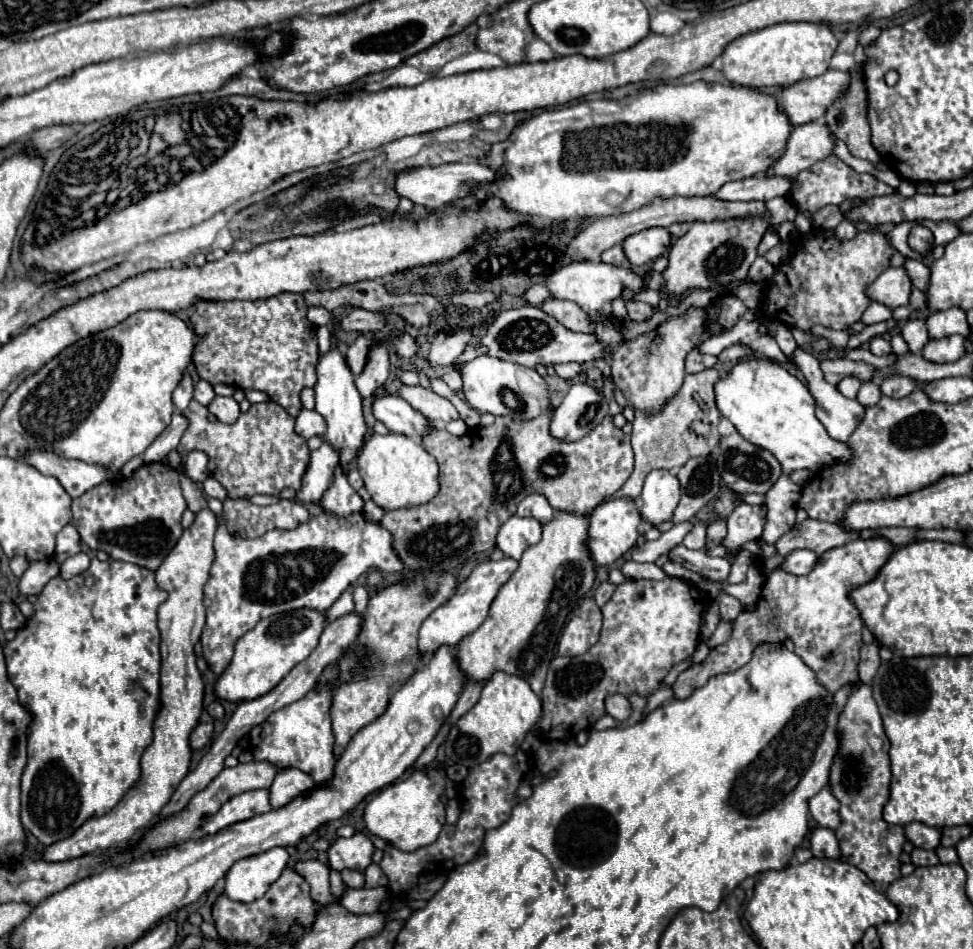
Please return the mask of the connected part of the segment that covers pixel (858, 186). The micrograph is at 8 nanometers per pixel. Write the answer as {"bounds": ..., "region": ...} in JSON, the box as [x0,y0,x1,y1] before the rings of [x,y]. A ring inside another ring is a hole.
{"bounds":[790,155,894,235],"region":[[[830,155],[824,161],[814,163],[814,167],[800,171],[794,177],[794,189],[790,191],[790,199],[798,209],[798,215],[794,220],[795,227],[802,235],[811,232],[813,221],[808,220],[802,215],[802,212],[816,213],[818,209],[822,209],[826,205],[840,205],[846,199],[854,199],[854,197],[872,199],[872,197],[882,197],[882,195],[890,195],[890,193],[894,193],[894,189],[890,185],[886,185],[884,181],[878,181],[870,173],[856,173],[852,167],[848,167],[836,155]]]}

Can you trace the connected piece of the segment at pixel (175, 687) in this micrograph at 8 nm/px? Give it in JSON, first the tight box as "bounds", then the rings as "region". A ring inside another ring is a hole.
{"bounds":[42,509,218,861],"region":[[[202,509],[200,513],[196,513],[194,521],[190,527],[184,529],[182,537],[178,539],[176,547],[166,555],[164,563],[158,567],[156,571],[156,583],[160,589],[168,591],[168,599],[160,605],[158,609],[158,627],[160,627],[160,633],[162,633],[162,643],[160,643],[160,653],[162,653],[162,669],[160,669],[160,701],[162,701],[162,707],[160,707],[160,713],[154,721],[154,741],[152,745],[148,745],[142,753],[142,759],[140,759],[140,769],[142,769],[142,775],[140,775],[140,781],[122,797],[122,801],[106,815],[102,817],[92,817],[88,819],[88,823],[82,823],[68,839],[60,839],[60,843],[52,843],[52,847],[44,847],[44,853],[42,853],[42,859],[44,861],[68,861],[68,859],[76,859],[76,857],[82,857],[82,855],[88,855],[88,853],[94,853],[94,851],[104,851],[104,849],[110,849],[114,845],[120,845],[128,839],[134,839],[142,829],[148,827],[148,823],[152,823],[158,813],[162,811],[162,807],[170,801],[172,793],[176,791],[176,787],[180,785],[180,781],[186,777],[188,773],[188,767],[190,767],[190,755],[192,755],[192,749],[190,749],[190,733],[194,731],[194,727],[198,725],[198,719],[200,719],[200,713],[202,713],[202,695],[204,695],[204,683],[202,683],[202,675],[196,667],[196,657],[194,657],[194,645],[198,643],[200,639],[200,633],[202,633],[202,627],[204,627],[204,621],[206,621],[206,615],[204,615],[204,605],[202,605],[202,599],[204,599],[204,591],[202,587],[206,585],[208,577],[210,577],[210,567],[214,563],[214,533],[216,533],[216,527],[218,527],[218,521],[216,521],[216,515],[210,511],[210,509]]]}

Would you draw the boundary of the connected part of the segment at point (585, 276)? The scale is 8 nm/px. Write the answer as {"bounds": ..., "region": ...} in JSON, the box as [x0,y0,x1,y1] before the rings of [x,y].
{"bounds":[546,261,644,321],"region":[[[578,261],[562,267],[560,271],[548,275],[546,279],[548,289],[558,299],[568,299],[578,303],[592,321],[606,321],[612,311],[612,301],[622,297],[622,289],[632,289],[634,293],[640,293],[644,289],[644,277],[632,269],[624,269],[618,265],[608,265],[602,261]]]}

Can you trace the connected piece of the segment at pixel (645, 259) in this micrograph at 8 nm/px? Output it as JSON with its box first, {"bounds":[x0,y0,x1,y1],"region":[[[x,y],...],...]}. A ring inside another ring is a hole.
{"bounds":[622,227,672,265],"region":[[[650,227],[648,231],[640,231],[630,235],[622,247],[632,265],[644,265],[660,255],[664,255],[672,245],[672,235],[664,227]]]}

